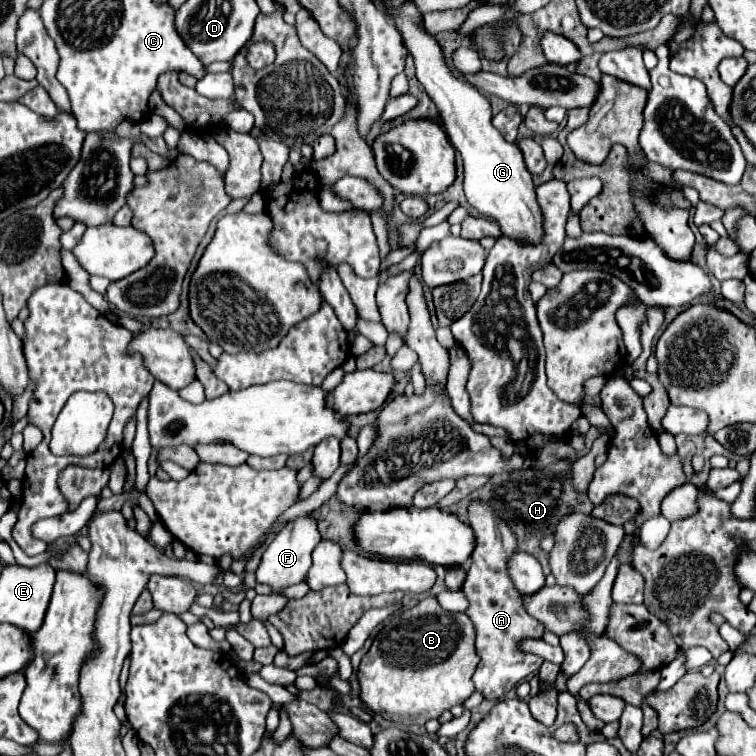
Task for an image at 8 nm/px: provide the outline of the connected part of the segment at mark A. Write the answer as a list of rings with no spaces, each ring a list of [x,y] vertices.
[[[470,503],[468,511],[468,525],[474,529],[476,545],[472,551],[472,567],[462,585],[462,593],[470,603],[464,613],[474,625],[474,647],[476,655],[480,657],[472,681],[486,699],[498,701],[522,679],[540,669],[542,659],[518,653],[518,641],[526,637],[542,637],[544,625],[524,611],[520,593],[514,589],[514,583],[506,573],[506,557],[510,557],[510,553],[516,551],[514,533],[510,533],[510,527],[484,503]]]

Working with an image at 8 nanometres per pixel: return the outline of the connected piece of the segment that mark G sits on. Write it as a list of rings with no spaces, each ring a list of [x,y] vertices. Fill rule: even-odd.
[[[412,3],[402,7],[388,7],[388,13],[396,21],[396,29],[402,33],[404,45],[416,63],[416,77],[424,85],[430,99],[438,105],[440,119],[452,145],[460,151],[464,161],[464,193],[468,203],[484,217],[498,223],[504,237],[510,237],[518,245],[538,245],[544,237],[544,217],[536,201],[536,185],[530,171],[524,165],[522,151],[504,141],[498,129],[490,123],[490,103],[478,93],[476,87],[452,75],[444,63],[442,49],[436,39],[418,25],[422,15]]]

